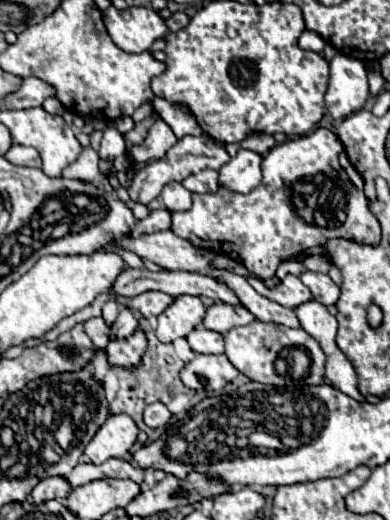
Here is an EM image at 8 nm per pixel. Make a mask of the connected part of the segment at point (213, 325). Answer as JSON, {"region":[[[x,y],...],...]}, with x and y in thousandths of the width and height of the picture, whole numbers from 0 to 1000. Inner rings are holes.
{"region":[[[549,583],[544,590],[533,590],[518,625],[528,633],[544,633],[559,640],[585,640],[590,633],[615,629],[615,625],[636,625],[646,617],[656,617],[656,610],[621,587]]]}

